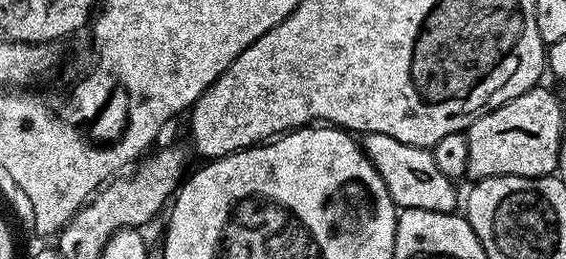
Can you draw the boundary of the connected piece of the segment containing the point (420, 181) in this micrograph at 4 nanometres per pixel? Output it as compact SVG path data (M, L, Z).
M367 132L365 135L361 137L360 143L362 145L362 151L366 153L366 157L370 159L372 162L372 166L376 166L376 170L380 174L380 178L384 178L384 186L388 186L388 194L392 194L392 198L394 199L395 205L399 209L403 208L415 208L416 210L432 210L433 212L454 212L456 206L454 203L459 203L460 200L460 192L458 196L458 192L456 189L455 181L449 180L448 178L444 178L444 174L438 167L436 167L436 158L434 157L433 151L429 148L417 148L416 146L408 146L404 142L396 142L396 138L392 138L388 134L376 134L375 132Z

